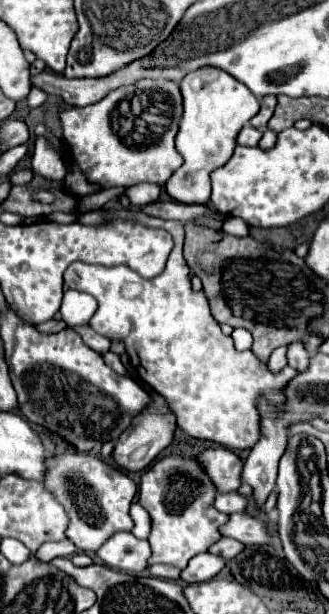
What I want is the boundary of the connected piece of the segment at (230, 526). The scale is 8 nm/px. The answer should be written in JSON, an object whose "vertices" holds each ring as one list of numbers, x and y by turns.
{"vertices":[[232,513,230,519,222,527,218,527,218,531,222,537,236,539,244,545,260,545,272,539,266,531,266,525,260,519,250,517,246,513]]}

